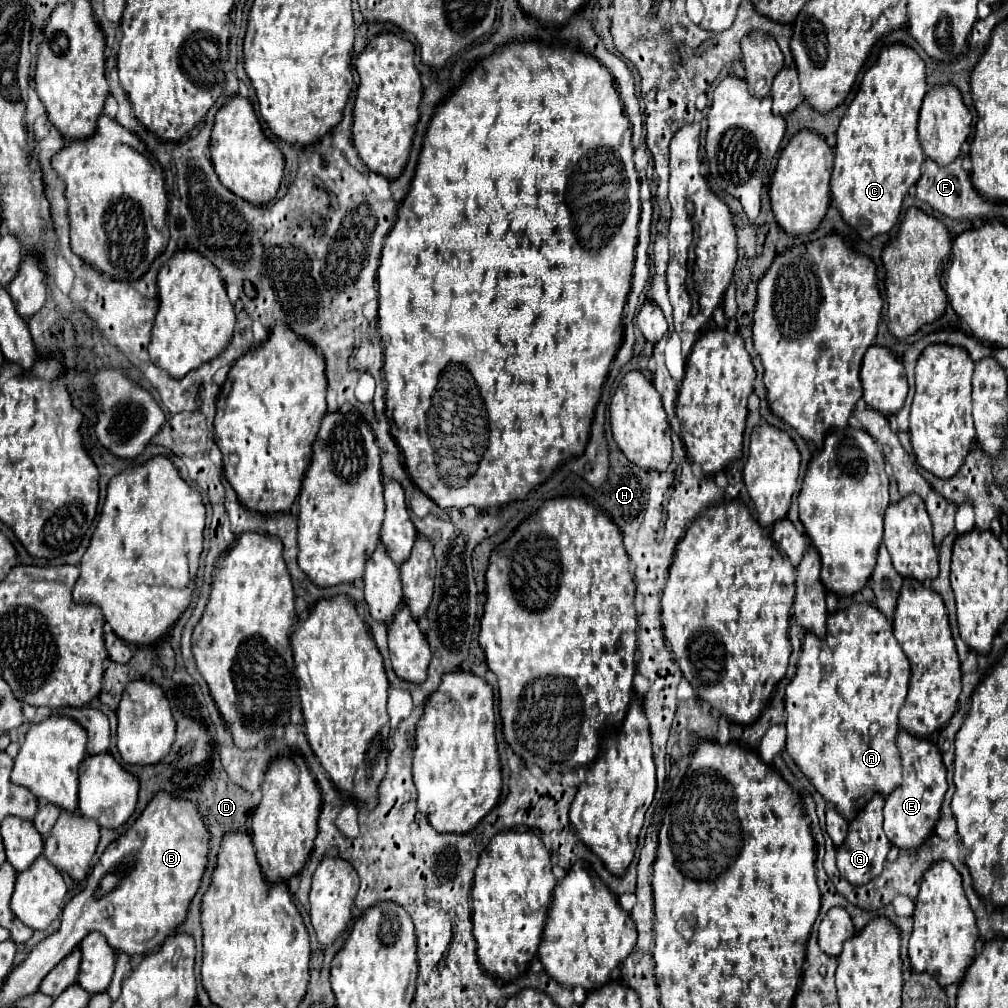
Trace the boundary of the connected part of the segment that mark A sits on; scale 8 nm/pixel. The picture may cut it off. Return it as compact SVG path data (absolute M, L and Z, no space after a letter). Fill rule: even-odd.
M853 603L847 609L829 613L825 637L805 635L795 677L785 693L787 753L813 781L815 789L833 803L847 821L865 807L873 793L889 795L901 781L901 759L895 747L895 735L899 731L897 713L905 701L909 677L909 661L893 635L891 621L871 603ZM873 721L879 725L875 735L869 731Z

